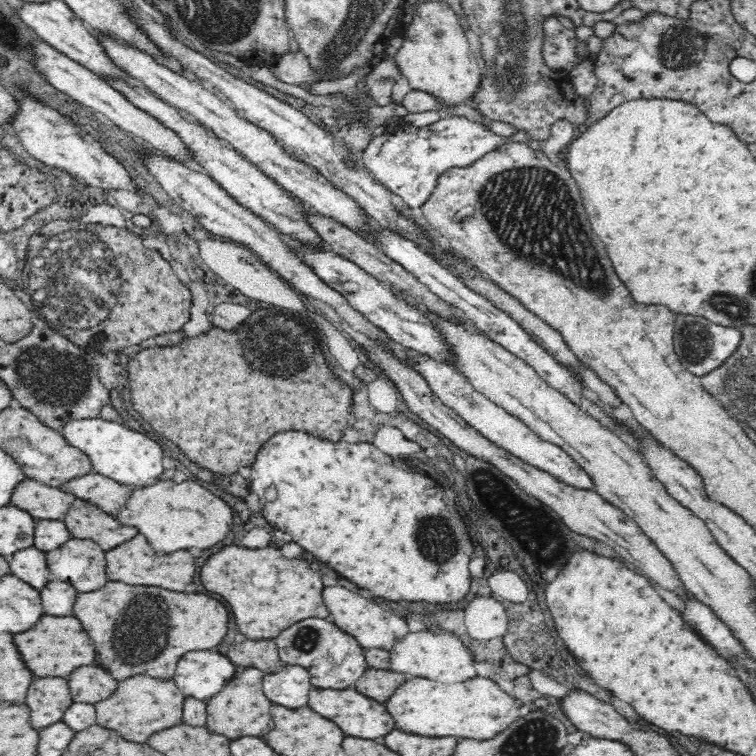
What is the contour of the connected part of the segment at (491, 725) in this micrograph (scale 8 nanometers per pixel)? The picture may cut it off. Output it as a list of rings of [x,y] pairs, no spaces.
[[[414,678],[401,684],[385,702],[394,716],[396,728],[418,736],[460,736],[474,740],[494,738],[520,717],[521,700],[512,696],[488,678],[472,678],[462,684],[440,684],[428,678]]]

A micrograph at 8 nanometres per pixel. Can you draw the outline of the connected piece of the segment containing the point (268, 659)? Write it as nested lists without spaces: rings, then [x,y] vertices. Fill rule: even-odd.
[[[244,640],[240,644],[232,644],[226,656],[238,666],[254,666],[264,670],[266,674],[278,672],[283,664],[272,640]]]

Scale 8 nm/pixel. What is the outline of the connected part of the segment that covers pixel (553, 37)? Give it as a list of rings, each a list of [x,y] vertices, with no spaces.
[[[549,17],[542,23],[542,28],[544,31],[542,46],[544,63],[552,70],[569,72],[578,64],[576,44],[579,39],[574,35],[574,30],[564,28],[556,17]]]

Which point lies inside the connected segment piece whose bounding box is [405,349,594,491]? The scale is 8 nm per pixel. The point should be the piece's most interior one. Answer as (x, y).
(455, 391)

